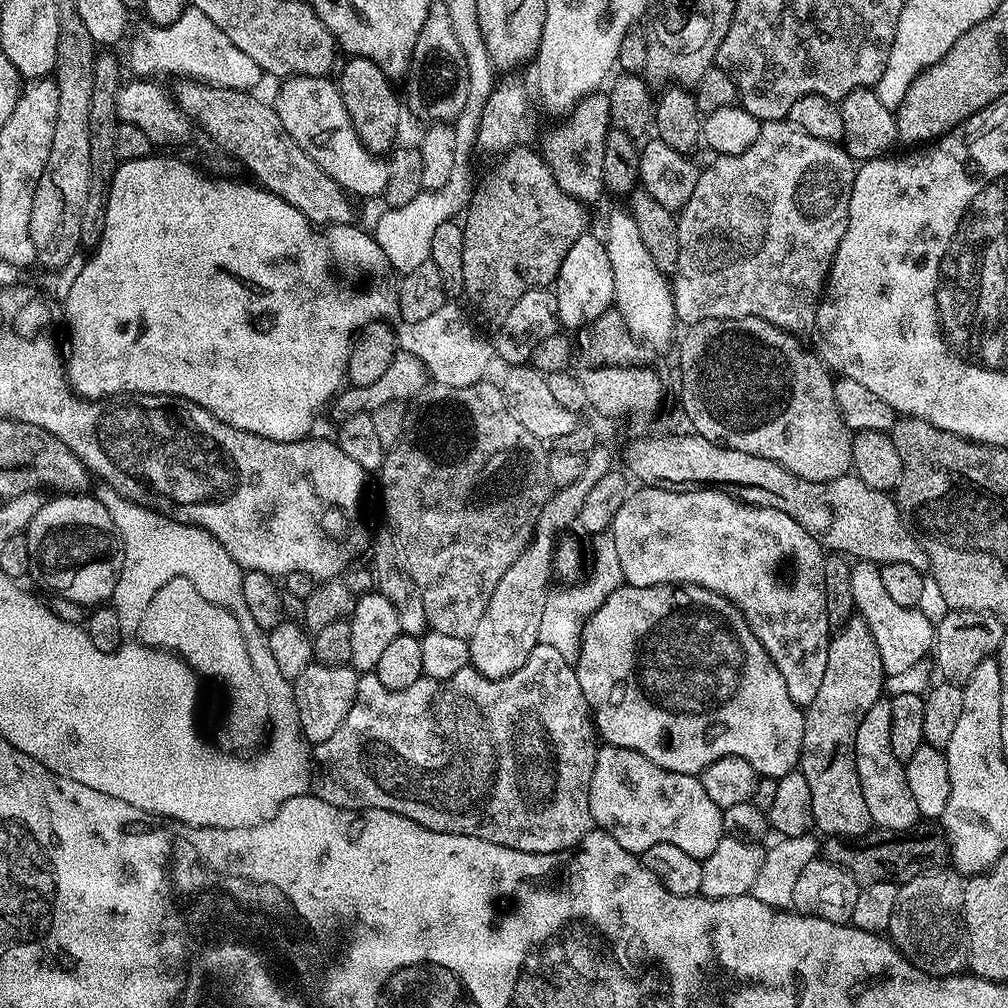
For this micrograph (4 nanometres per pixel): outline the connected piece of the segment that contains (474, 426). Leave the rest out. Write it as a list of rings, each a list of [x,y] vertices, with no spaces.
[[[481,382],[470,386],[446,386],[433,383],[423,388],[418,397],[418,403],[408,408],[408,416],[404,419],[404,433],[399,442],[387,449],[384,465],[380,467],[378,479],[380,479],[380,496],[384,499],[384,516],[392,527],[392,536],[404,555],[403,567],[410,574],[414,586],[418,586],[418,594],[422,598],[422,606],[426,606],[426,622],[429,629],[438,634],[450,634],[454,638],[467,640],[474,634],[474,626],[486,614],[486,606],[490,602],[490,594],[502,582],[502,574],[514,566],[514,558],[526,550],[526,546],[532,541],[536,531],[536,520],[542,514],[548,497],[553,491],[554,485],[548,473],[549,453],[544,453],[545,445],[518,418],[514,418],[512,409],[508,407],[508,399],[499,387],[496,388],[489,382]]]

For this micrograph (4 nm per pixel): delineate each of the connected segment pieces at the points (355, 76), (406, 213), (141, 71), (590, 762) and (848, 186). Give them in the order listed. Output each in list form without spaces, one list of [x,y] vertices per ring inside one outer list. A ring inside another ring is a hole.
[[[354,56],[345,61],[344,69],[340,72],[340,80],[338,79],[338,87],[342,102],[346,106],[346,114],[350,114],[350,122],[367,152],[391,153],[397,143],[396,131],[400,128],[401,97],[398,92],[396,97],[396,92],[392,89],[393,81],[382,69],[374,66],[370,58]]]
[[[458,166],[441,188],[420,192],[418,198],[401,208],[384,210],[376,220],[374,235],[382,254],[386,254],[397,273],[414,270],[414,266],[422,266],[422,262],[430,259],[430,238],[434,238],[434,230],[438,230],[442,222],[459,217],[465,211],[469,195],[468,172],[464,166]]]
[[[191,6],[173,24],[148,26],[132,44],[132,68],[140,78],[151,77],[151,72],[174,72],[178,78],[190,77],[239,92],[256,90],[260,79],[266,76],[250,54],[238,50],[238,46],[234,46],[202,10]]]
[[[539,643],[534,646],[530,658],[514,674],[501,680],[491,680],[483,676],[474,667],[463,668],[445,680],[429,680],[422,678],[414,682],[414,686],[406,686],[406,690],[388,692],[382,682],[378,682],[375,674],[360,676],[358,690],[354,702],[350,706],[350,714],[342,718],[342,726],[326,738],[326,742],[315,745],[310,752],[310,760],[314,765],[314,779],[311,791],[322,802],[330,802],[330,806],[363,810],[377,808],[390,810],[394,814],[402,814],[418,826],[426,826],[435,832],[446,834],[462,834],[482,838],[486,842],[494,842],[506,846],[510,850],[522,850],[534,854],[550,854],[575,849],[589,832],[593,831],[592,815],[590,814],[590,794],[588,783],[592,781],[596,753],[598,751],[598,733],[588,709],[586,698],[582,694],[582,686],[578,686],[578,674],[573,661],[562,658],[558,650]]]
[[[787,119],[766,120],[760,125],[760,133],[755,142],[742,154],[715,157],[716,161],[701,171],[698,186],[694,186],[694,194],[690,194],[690,202],[686,202],[678,212],[678,262],[674,279],[671,281],[672,301],[676,307],[676,319],[681,325],[691,326],[703,320],[733,320],[734,318],[762,318],[784,332],[801,334],[815,329],[816,308],[824,295],[828,271],[832,269],[832,259],[842,242],[842,234],[846,234],[848,215],[850,214],[851,194],[854,190],[857,161],[853,160],[839,143],[822,138],[814,138]]]

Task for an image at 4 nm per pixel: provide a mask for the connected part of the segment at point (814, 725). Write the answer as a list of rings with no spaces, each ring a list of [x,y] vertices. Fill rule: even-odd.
[[[854,614],[844,627],[831,637],[828,641],[828,657],[826,658],[826,674],[822,674],[822,687],[818,690],[818,695],[814,697],[814,702],[810,702],[804,713],[804,733],[802,734],[802,750],[800,751],[800,763],[798,771],[810,782],[810,796],[814,806],[814,818],[812,819],[817,833],[825,832],[823,835],[828,838],[864,838],[869,835],[868,831],[873,831],[874,825],[870,818],[870,809],[866,806],[866,798],[862,798],[862,782],[858,778],[858,766],[856,765],[856,751],[854,750],[854,738],[858,734],[858,722],[866,718],[866,710],[874,706],[882,698],[882,693],[886,688],[886,673],[882,666],[882,654],[878,654],[878,642],[874,642],[874,634],[870,634],[870,626],[858,614]]]

